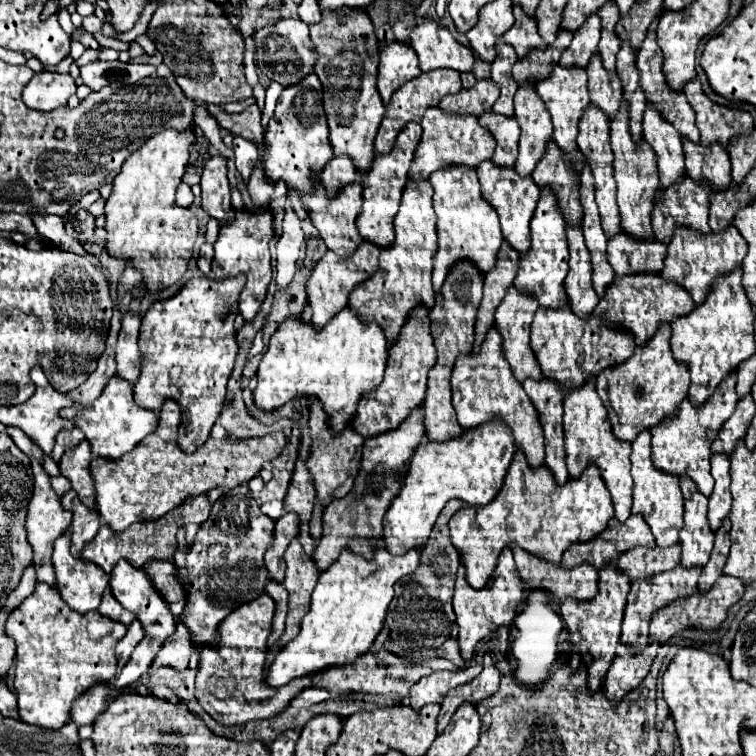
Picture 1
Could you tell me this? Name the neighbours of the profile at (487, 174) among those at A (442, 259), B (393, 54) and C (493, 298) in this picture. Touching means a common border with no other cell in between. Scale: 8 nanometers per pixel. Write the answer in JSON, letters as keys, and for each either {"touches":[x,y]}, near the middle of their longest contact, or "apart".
{"A":{"touches":[489,205]},"B":"apart","C":{"touches":[512,247]}}

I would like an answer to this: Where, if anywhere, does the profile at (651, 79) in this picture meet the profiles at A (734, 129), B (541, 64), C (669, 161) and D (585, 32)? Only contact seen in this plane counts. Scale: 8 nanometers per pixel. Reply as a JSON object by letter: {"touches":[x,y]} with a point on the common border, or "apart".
{"A":{"touches":[694,115]},"B":"apart","C":{"touches":[665,120]},"D":"apart"}

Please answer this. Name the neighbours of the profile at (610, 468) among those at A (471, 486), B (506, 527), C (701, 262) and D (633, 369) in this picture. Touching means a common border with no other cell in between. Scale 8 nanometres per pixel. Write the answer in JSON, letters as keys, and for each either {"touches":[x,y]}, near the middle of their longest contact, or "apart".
{"A":"apart","B":{"touches":[602,480]},"C":"apart","D":{"touches":[608,416]}}

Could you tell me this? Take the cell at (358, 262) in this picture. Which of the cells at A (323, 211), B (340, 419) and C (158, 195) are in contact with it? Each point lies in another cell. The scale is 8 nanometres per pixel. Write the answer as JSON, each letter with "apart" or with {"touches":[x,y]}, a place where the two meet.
{"A":{"touches":[344,257]},"B":{"touches":[328,321]},"C":"apart"}

